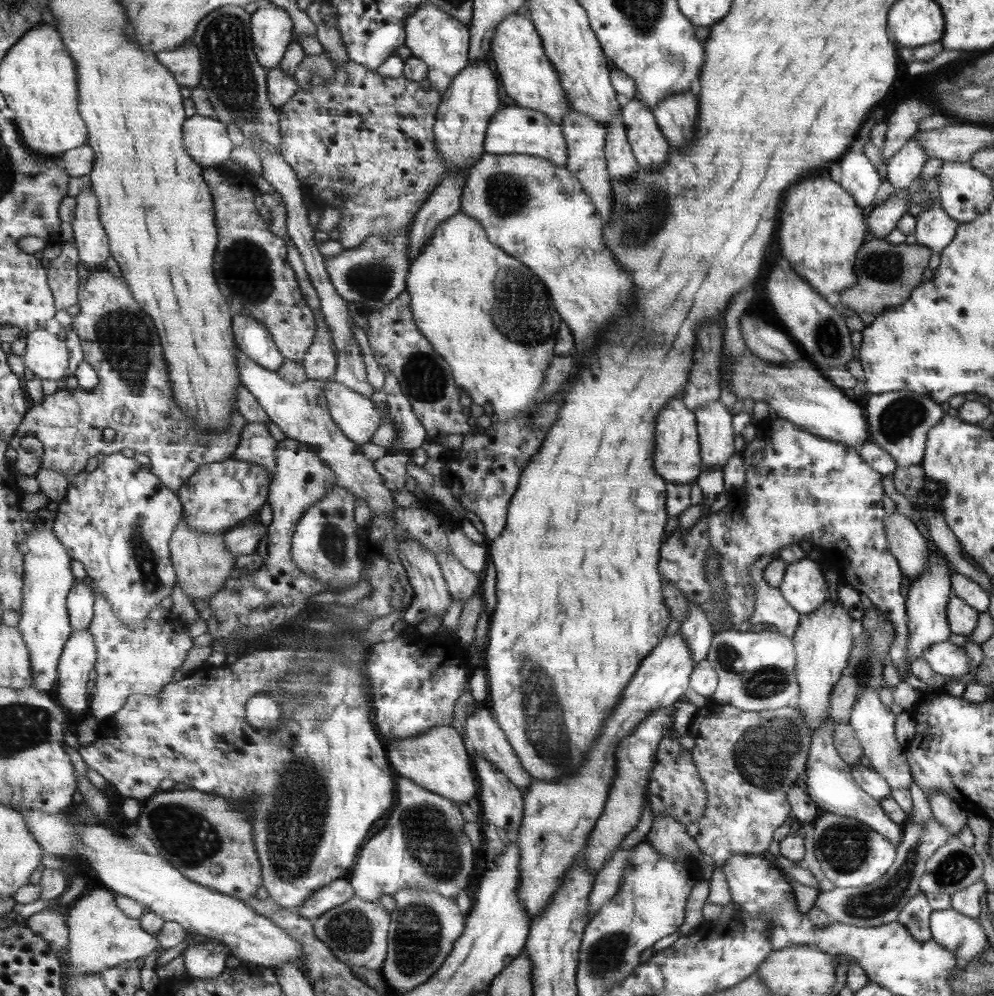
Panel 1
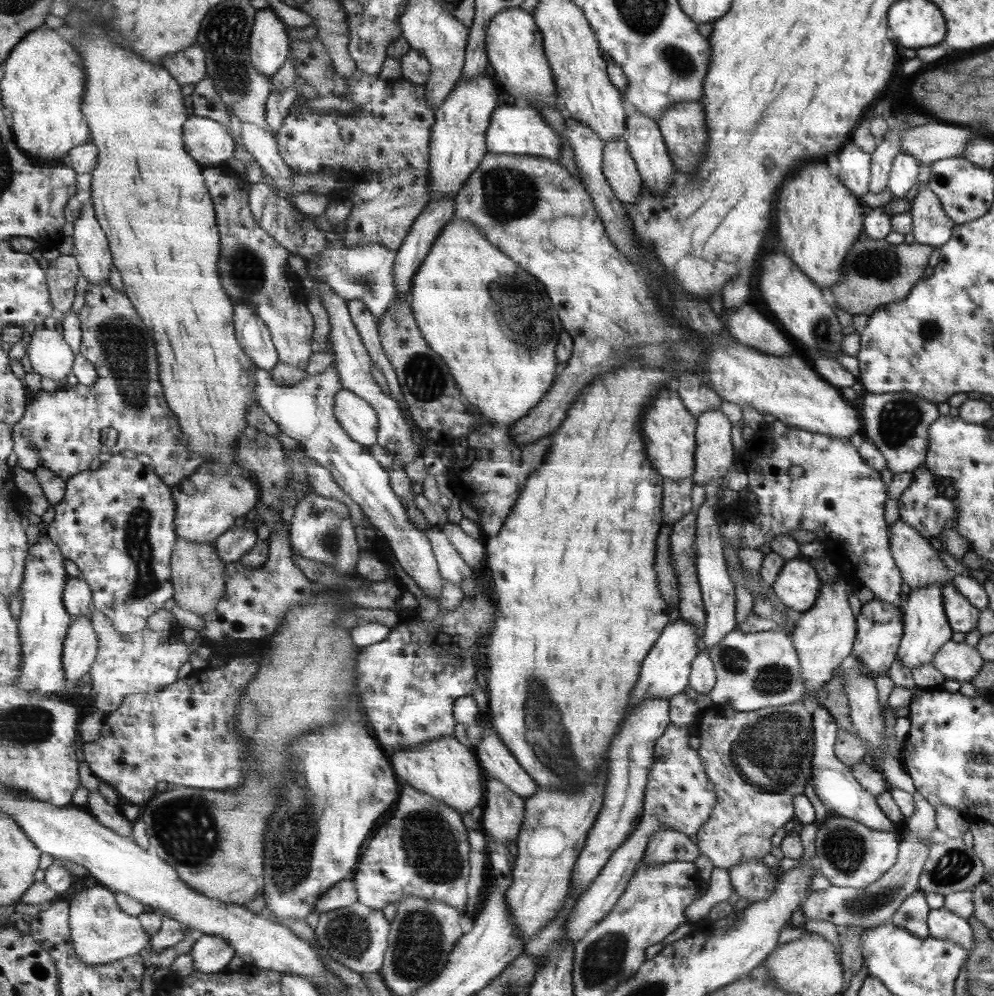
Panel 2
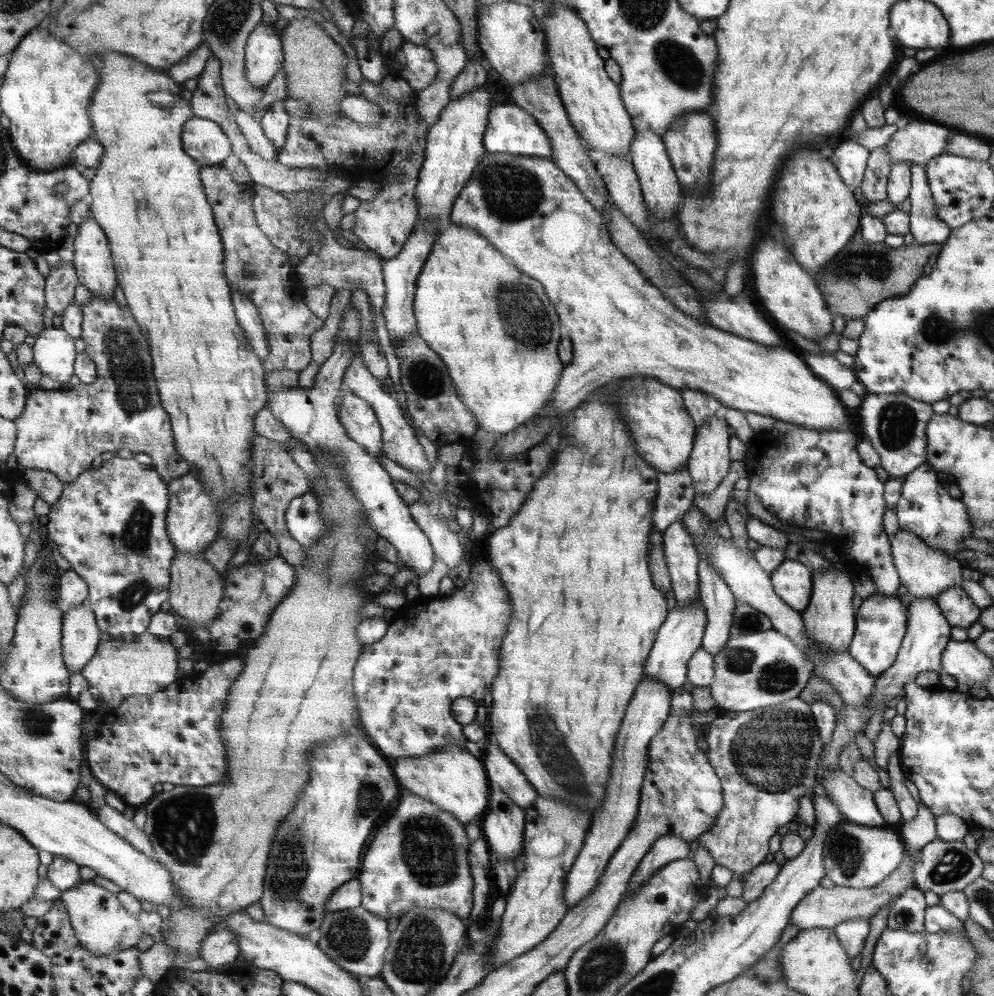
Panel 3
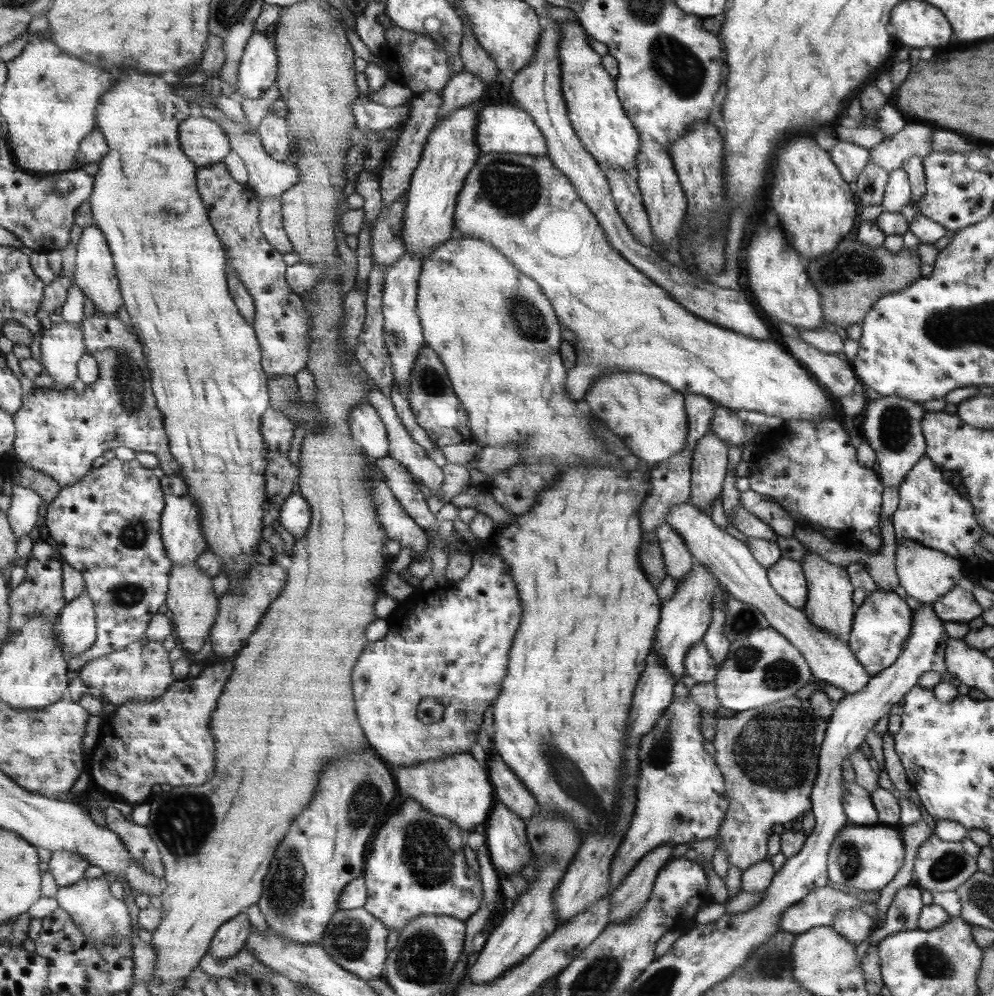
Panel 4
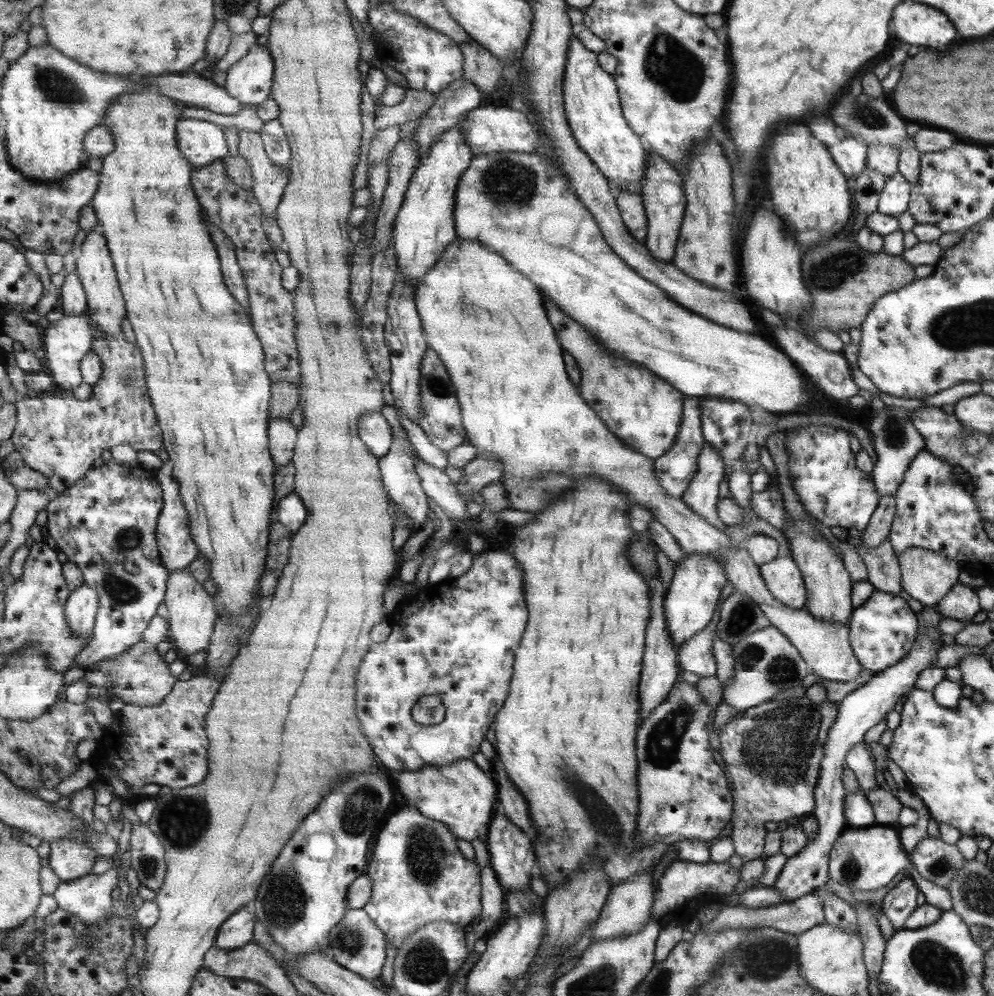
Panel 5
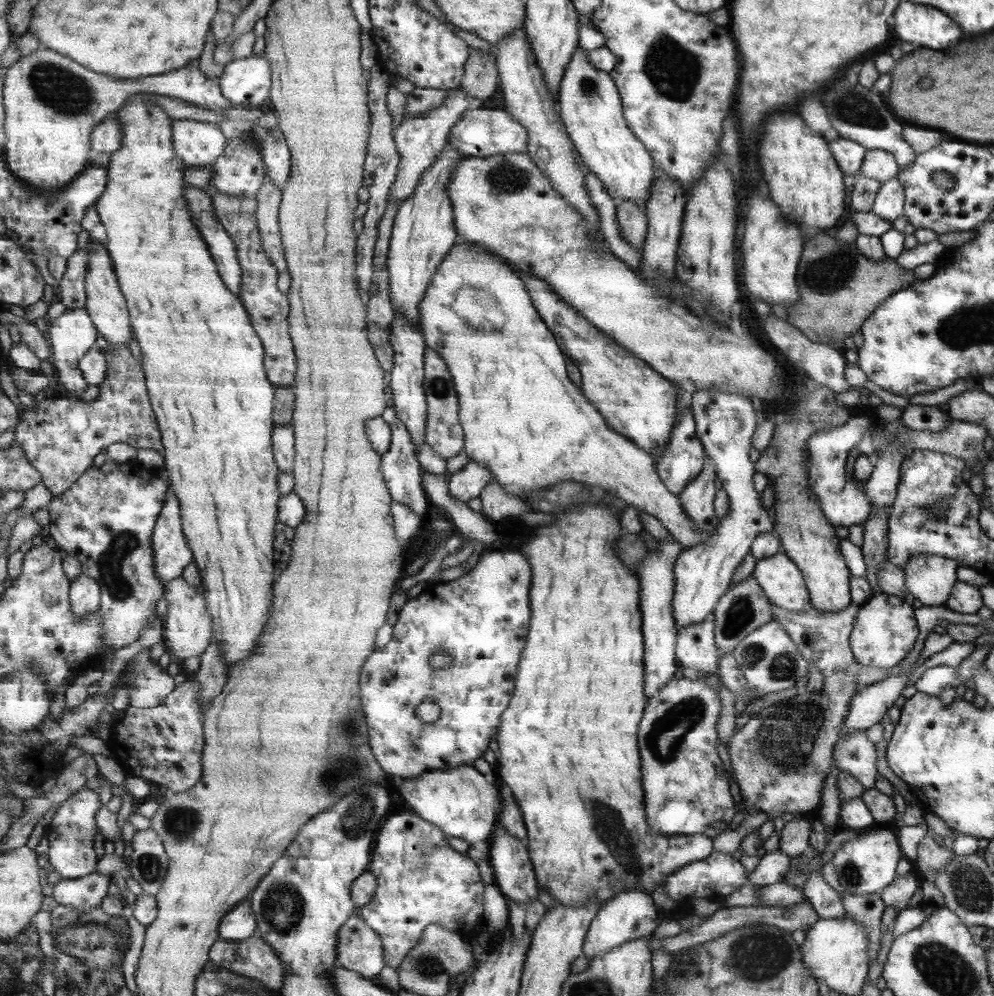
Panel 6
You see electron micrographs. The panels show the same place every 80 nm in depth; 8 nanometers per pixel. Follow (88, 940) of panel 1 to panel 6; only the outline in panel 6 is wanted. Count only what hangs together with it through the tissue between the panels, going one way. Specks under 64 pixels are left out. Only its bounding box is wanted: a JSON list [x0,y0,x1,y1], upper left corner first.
[47,871,113,912]

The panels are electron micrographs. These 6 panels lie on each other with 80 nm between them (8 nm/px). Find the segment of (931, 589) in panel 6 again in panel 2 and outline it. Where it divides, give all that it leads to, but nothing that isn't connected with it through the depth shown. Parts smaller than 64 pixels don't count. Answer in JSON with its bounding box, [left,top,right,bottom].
[887,518,952,591]

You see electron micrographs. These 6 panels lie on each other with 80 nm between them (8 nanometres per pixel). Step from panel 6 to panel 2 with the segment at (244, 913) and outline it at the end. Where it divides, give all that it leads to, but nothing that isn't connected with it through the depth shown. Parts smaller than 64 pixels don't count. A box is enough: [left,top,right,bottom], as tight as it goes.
[191,935,236,974]

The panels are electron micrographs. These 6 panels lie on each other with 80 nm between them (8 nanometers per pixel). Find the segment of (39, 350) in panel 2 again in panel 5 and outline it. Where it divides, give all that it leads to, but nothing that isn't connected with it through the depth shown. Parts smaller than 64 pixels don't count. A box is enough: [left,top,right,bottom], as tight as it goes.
[42,315,93,390]

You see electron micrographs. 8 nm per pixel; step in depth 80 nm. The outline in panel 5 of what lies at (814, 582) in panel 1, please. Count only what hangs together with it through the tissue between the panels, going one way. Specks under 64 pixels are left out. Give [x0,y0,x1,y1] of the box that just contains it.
[759,554,807,609]

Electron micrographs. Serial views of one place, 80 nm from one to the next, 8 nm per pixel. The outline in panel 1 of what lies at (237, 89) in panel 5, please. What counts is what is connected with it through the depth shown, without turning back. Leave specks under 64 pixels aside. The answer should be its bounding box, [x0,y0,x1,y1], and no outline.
[252,2,295,71]

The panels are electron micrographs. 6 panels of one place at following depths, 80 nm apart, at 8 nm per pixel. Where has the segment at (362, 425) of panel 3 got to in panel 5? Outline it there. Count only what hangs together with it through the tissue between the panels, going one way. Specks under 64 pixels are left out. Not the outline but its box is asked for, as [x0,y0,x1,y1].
[359,412,394,458]

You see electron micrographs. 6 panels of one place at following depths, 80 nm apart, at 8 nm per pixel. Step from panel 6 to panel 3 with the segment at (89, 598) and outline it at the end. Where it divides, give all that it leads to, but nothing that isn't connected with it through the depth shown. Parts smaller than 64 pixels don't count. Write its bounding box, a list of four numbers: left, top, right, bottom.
[63,603,100,674]

